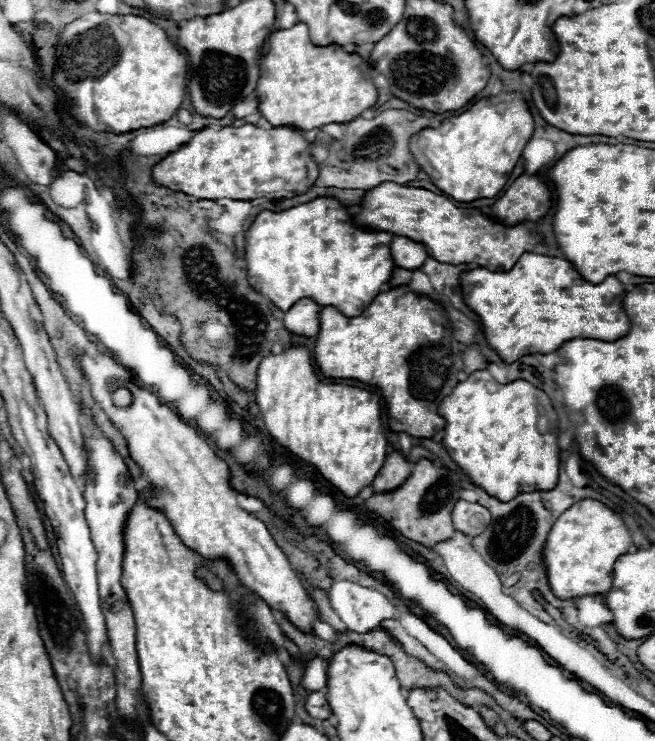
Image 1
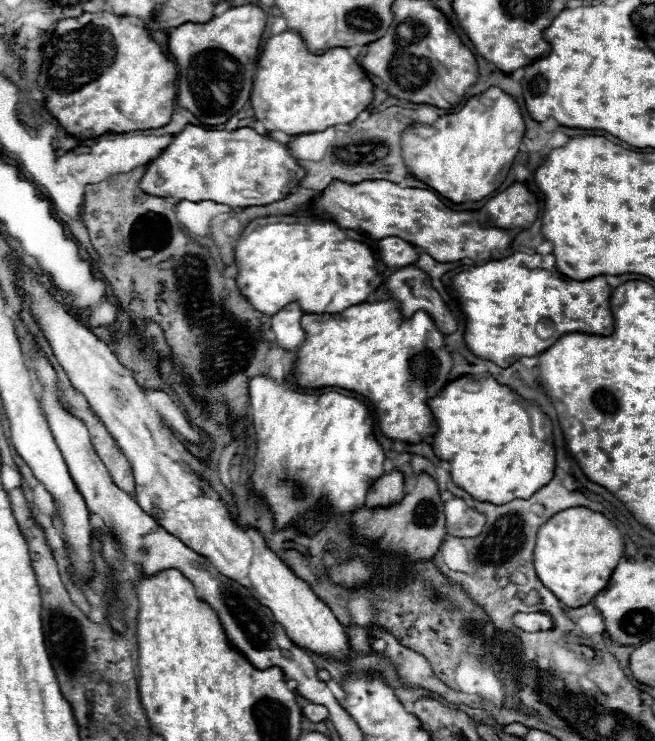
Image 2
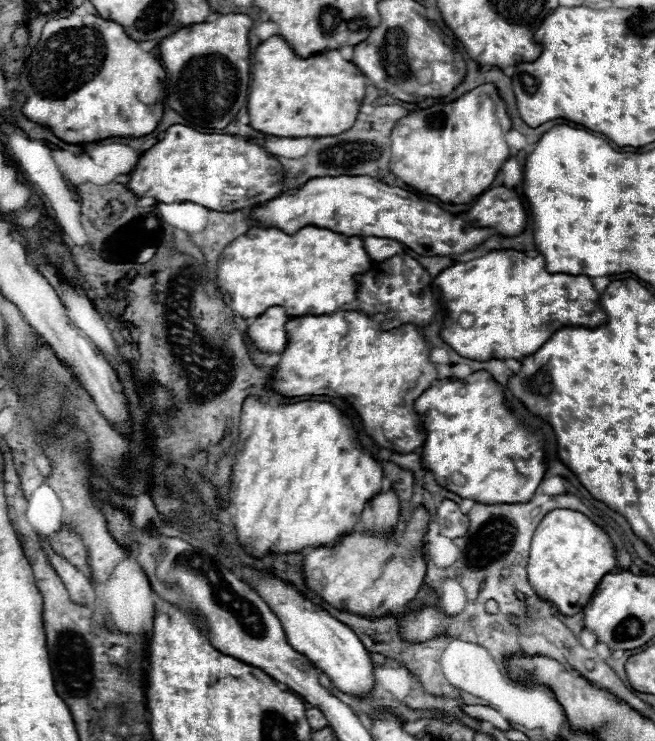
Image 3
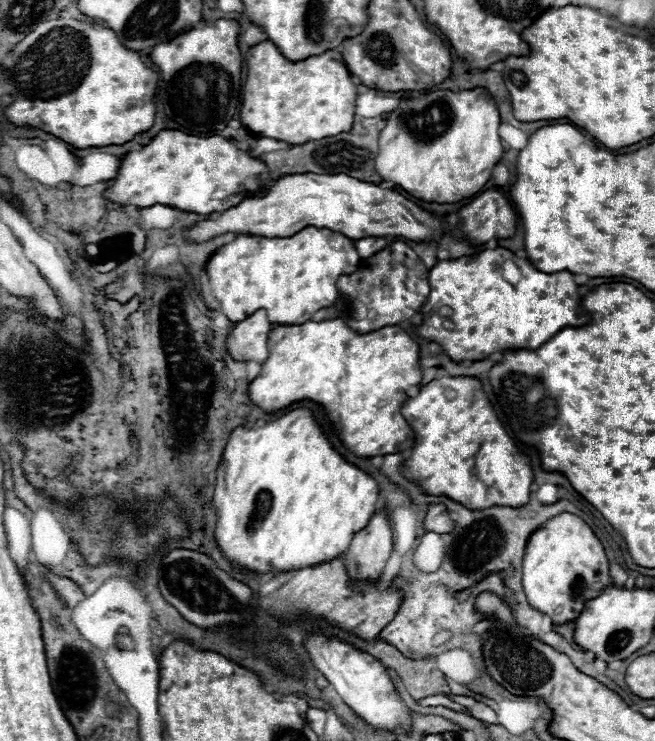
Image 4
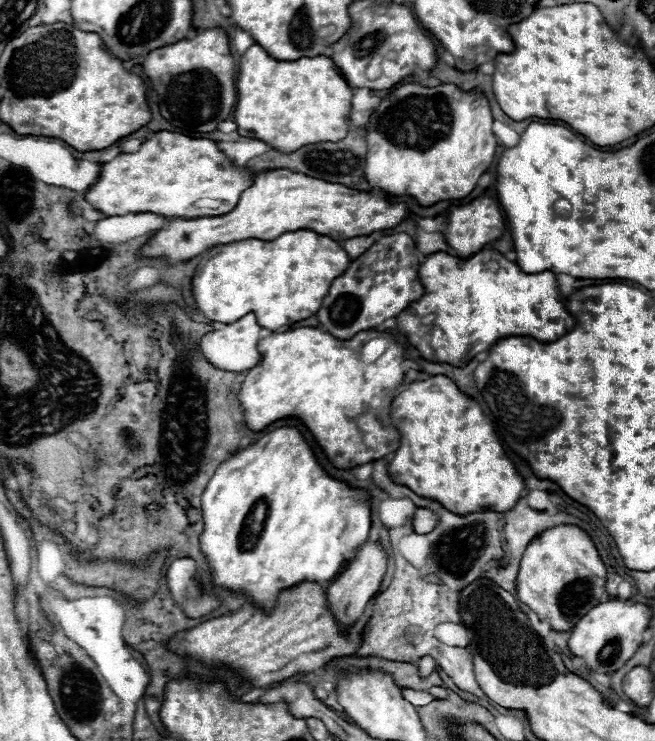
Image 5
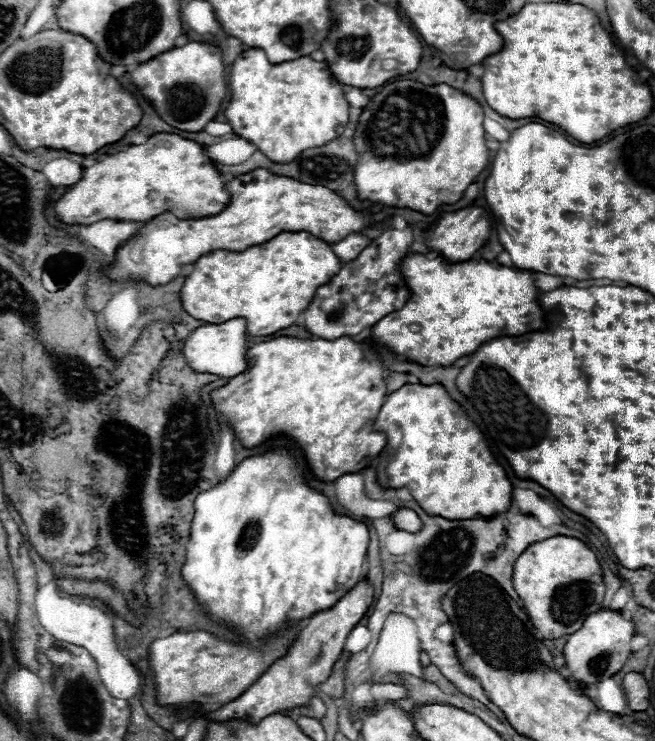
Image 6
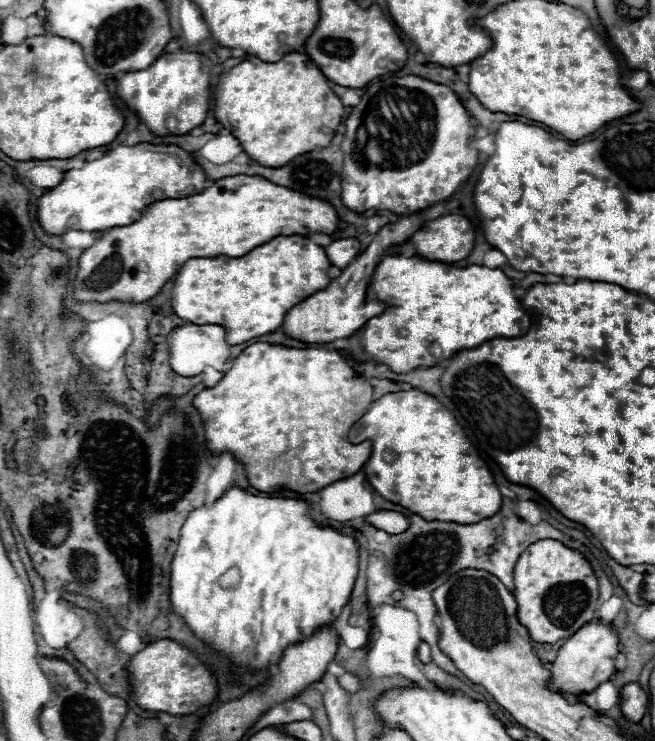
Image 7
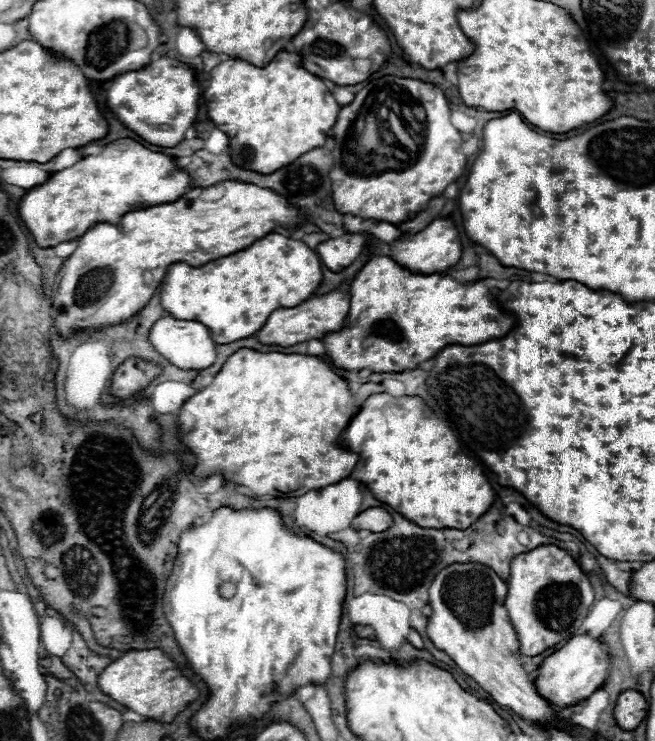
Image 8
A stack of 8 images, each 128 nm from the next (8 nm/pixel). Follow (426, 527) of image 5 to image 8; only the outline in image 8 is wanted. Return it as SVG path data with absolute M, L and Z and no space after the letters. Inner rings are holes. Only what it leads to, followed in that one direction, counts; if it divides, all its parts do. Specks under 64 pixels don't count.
M368 508L364 512L360 512L354 520L352 520L352 528L354 530L370 530L370 532L382 532L384 528L388 528L392 524L390 514L384 508Z

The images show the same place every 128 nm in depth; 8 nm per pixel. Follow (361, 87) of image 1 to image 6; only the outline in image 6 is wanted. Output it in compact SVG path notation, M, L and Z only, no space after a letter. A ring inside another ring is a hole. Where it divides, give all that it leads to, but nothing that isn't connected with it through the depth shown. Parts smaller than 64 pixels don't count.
M250 48L242 52L242 56L232 64L228 74L228 88L230 100L224 116L234 134L252 142L270 160L280 160L280 164L284 164L284 160L292 160L292 156L298 156L304 152L304 148L312 148L312 144L328 144L328 140L338 138L342 128L348 124L350 106L344 98L342 86L332 78L326 62L316 62L310 56L282 64L270 64L260 48Z

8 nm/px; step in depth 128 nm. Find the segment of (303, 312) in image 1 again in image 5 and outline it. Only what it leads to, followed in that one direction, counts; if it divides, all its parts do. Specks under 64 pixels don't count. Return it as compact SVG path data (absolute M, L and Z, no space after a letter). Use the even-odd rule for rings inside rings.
M254 314L226 324L222 330L212 330L202 336L200 352L218 370L244 372L260 362L258 352L260 326Z

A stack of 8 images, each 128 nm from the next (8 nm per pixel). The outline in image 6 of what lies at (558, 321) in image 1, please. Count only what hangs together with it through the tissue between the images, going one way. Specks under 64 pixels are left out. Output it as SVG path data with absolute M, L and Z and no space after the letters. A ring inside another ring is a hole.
M412 254L402 260L400 274L412 296L400 310L372 326L370 340L416 364L450 366L488 340L518 336L546 326L538 292L528 272L486 260L450 262L442 256L430 260L424 254Z

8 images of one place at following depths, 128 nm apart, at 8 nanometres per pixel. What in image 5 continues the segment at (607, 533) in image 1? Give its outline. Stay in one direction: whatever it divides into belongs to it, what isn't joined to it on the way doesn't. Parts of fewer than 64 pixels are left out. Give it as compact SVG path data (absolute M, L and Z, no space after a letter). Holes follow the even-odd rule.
M556 526L536 536L528 544L516 576L518 600L534 610L542 622L548 622L554 632L570 632L588 608L600 604L604 586L606 568L598 550L590 536L576 526Z

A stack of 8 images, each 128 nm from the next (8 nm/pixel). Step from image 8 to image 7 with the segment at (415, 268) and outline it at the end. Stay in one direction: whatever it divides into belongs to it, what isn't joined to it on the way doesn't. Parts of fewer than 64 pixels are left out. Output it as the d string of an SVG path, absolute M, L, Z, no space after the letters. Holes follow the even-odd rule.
M448 214L426 222L408 238L416 256L432 262L456 262L468 258L474 246L474 226L466 216Z

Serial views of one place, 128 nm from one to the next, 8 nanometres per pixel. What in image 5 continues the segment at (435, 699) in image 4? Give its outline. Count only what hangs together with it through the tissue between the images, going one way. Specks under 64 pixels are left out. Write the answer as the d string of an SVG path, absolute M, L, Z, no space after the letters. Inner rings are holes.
M400 688L400 692L402 692L402 696L404 696L410 704L414 704L414 706L424 706L424 704L428 704L428 702L434 700L434 696L430 696L428 692L416 692L416 690L412 690L412 688Z

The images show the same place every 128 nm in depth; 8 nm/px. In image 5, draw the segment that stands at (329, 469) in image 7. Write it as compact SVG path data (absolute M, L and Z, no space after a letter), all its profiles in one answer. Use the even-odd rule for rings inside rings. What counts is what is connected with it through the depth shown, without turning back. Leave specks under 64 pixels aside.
M294 328L288 332L274 332L258 342L260 364L250 368L238 392L240 406L244 408L246 426L252 432L260 432L268 424L280 418L298 418L322 448L326 460L338 468L356 468L378 460L400 446L394 428L386 428L388 406L396 396L396 388L404 378L400 368L404 360L404 346L400 346L390 334L364 330L350 340L336 340L320 328Z

